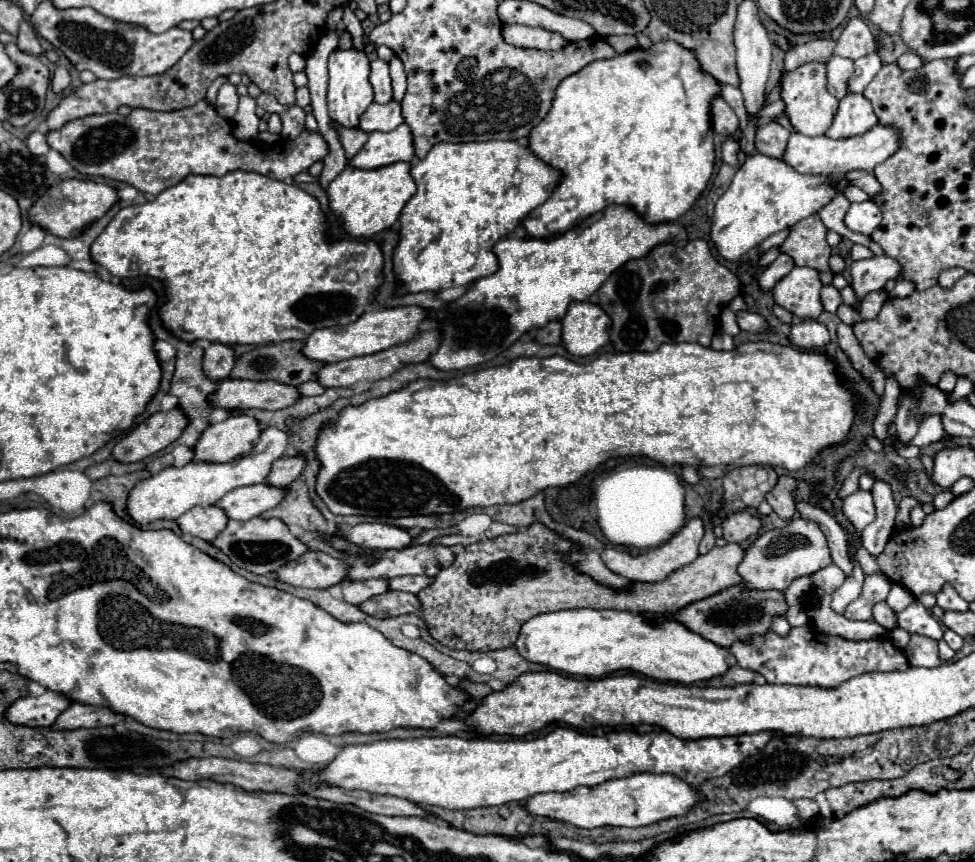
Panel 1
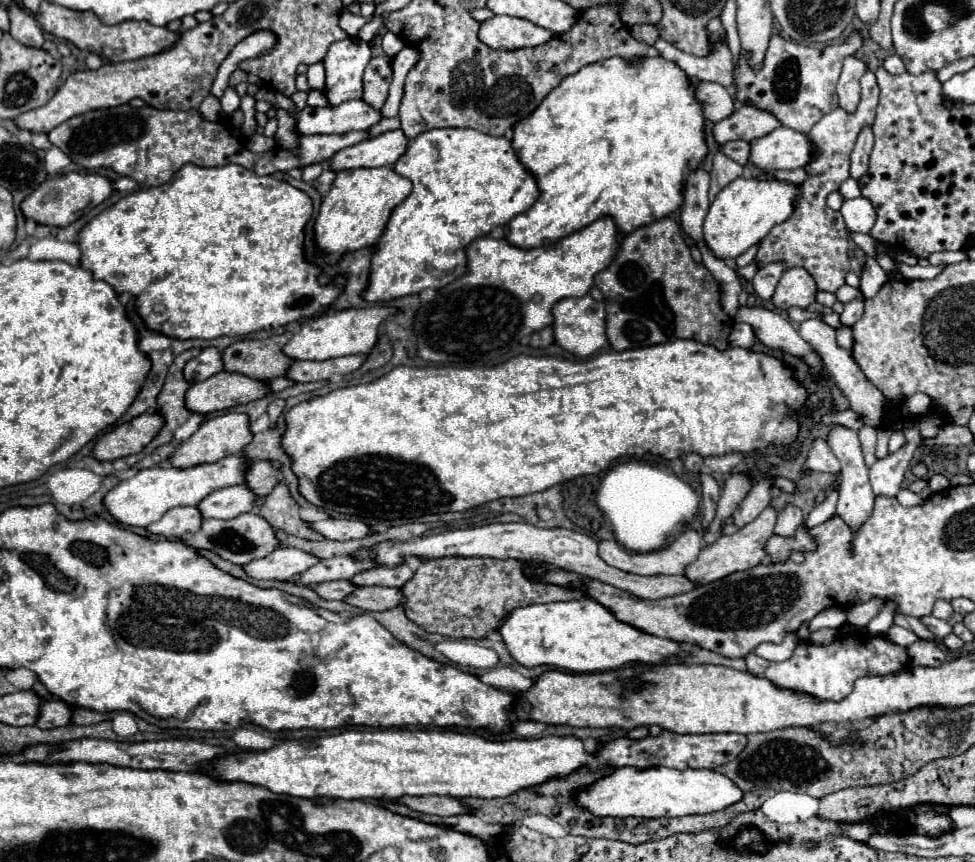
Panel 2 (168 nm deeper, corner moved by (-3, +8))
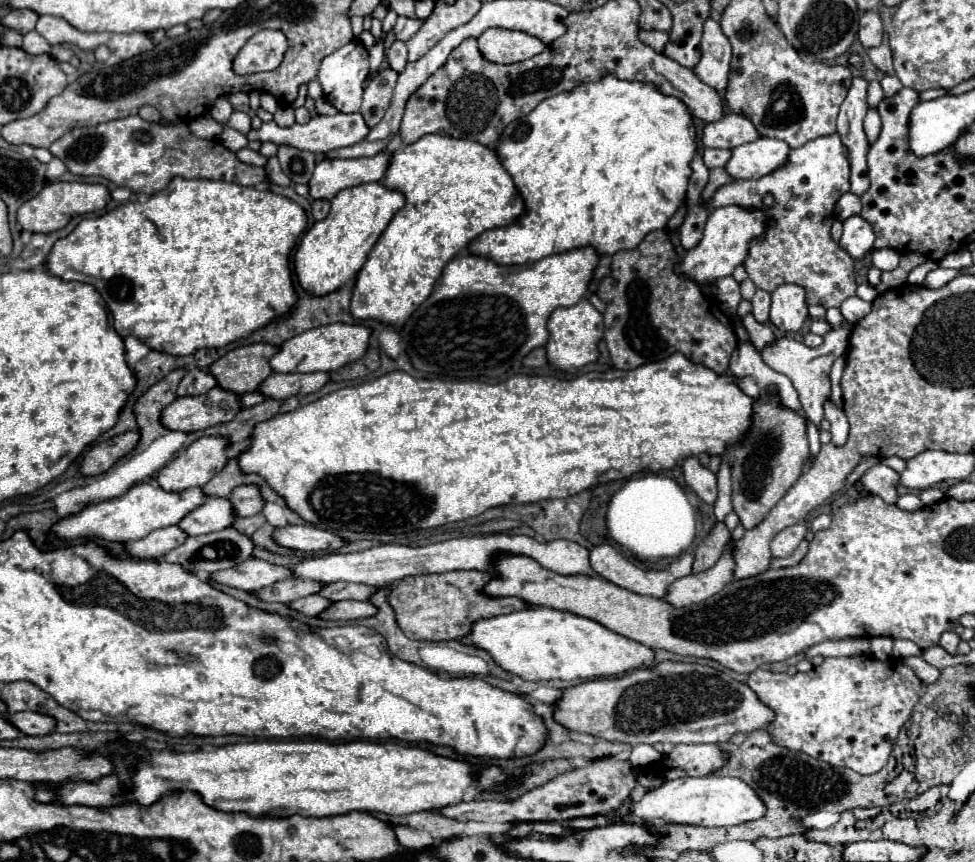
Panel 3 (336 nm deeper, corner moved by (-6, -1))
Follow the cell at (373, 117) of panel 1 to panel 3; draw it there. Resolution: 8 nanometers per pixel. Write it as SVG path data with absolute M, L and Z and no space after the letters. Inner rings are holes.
M336 113L336 115L316 115L312 117L308 123L304 125L294 125L290 129L284 129L284 127L278 127L274 121L268 123L262 123L262 129L254 131L250 129L248 133L248 139L262 139L262 141L272 141L276 145L292 145L296 149L308 149L312 153L326 153L326 151L332 151L332 149L338 149L338 147L348 147L348 145L354 145L354 143L360 143L366 135L368 135L368 125L364 121L364 117L360 113Z

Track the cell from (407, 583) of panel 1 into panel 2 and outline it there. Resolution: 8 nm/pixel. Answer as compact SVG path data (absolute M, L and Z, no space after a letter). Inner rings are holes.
M401 564L397 568L371 568L371 570L359 572L349 582L355 584L355 586L389 586L389 588L401 588L411 576L413 576L413 570L407 564Z

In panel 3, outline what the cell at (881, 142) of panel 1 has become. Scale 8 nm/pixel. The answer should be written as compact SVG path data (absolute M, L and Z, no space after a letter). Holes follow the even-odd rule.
M760 137L754 143L732 149L726 171L734 179L760 179L788 163L790 145L780 139Z

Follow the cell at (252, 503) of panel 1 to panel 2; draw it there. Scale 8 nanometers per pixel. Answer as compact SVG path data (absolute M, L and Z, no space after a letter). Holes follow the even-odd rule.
M245 484L227 486L227 488L219 488L219 490L211 492L209 496L205 496L197 504L197 510L201 512L203 518L229 520L239 514L251 512L255 498L257 496Z

